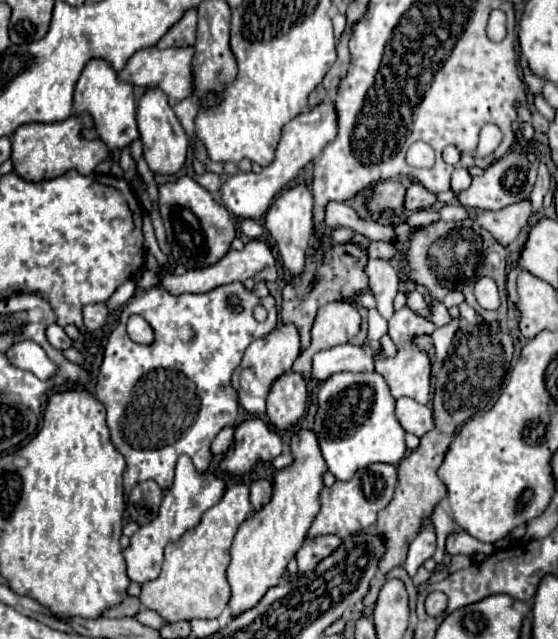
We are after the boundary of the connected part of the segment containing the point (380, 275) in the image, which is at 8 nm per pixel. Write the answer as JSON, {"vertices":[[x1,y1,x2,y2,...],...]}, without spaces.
{"vertices":[[370,260,366,272,370,278,370,290,378,304,378,312,386,314,390,310,390,306,387,308,387,296,394,298,398,294,398,272,390,262,384,260]]}

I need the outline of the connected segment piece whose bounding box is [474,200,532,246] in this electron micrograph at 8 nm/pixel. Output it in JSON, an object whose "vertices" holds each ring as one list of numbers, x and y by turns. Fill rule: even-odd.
{"vertices":[[524,200,522,204,512,204,510,208,504,208,502,212,478,213,474,221,484,226,502,246,508,246,518,238,520,230,526,226,530,214,532,214,530,202]]}

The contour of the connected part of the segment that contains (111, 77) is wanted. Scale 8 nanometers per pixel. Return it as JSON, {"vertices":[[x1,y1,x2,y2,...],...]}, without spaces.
{"vertices":[[92,58,86,68,82,70,76,92,74,92,74,114,82,114,88,110,88,114,94,118,94,130,86,130,86,138,102,138,110,150,122,150,124,146,130,146,136,138,140,138,138,126,136,126,136,102,134,102,134,88,128,82,122,82,118,78,118,72,102,58]]}

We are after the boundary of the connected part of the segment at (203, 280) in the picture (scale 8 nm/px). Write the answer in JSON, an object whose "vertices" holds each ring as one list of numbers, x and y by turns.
{"vertices":[[147,212,143,215,142,229,145,238,145,252,147,250,148,254,154,255,162,273,160,284,162,285,162,288,166,288,166,290,168,290,170,294,174,294,174,296,180,296,180,294,184,294,184,292,204,294,204,292,214,290,216,286,230,284,230,282,244,282,244,280,248,280,248,278,254,278,256,282,258,282,258,278,262,278,262,280,266,280,266,282,278,278,278,276,276,276,276,262,274,262,274,256,272,256,270,248,268,248,264,242,260,242,260,240,250,240,250,242,244,246,242,252,238,252,238,250,228,250,226,256,222,256,222,258,220,258,216,264,212,264,212,266,196,268,196,270,188,270,188,272,184,272,182,276,176,276,176,274,172,274,172,272,167,270,168,257,163,254,158,246,152,222]]}

